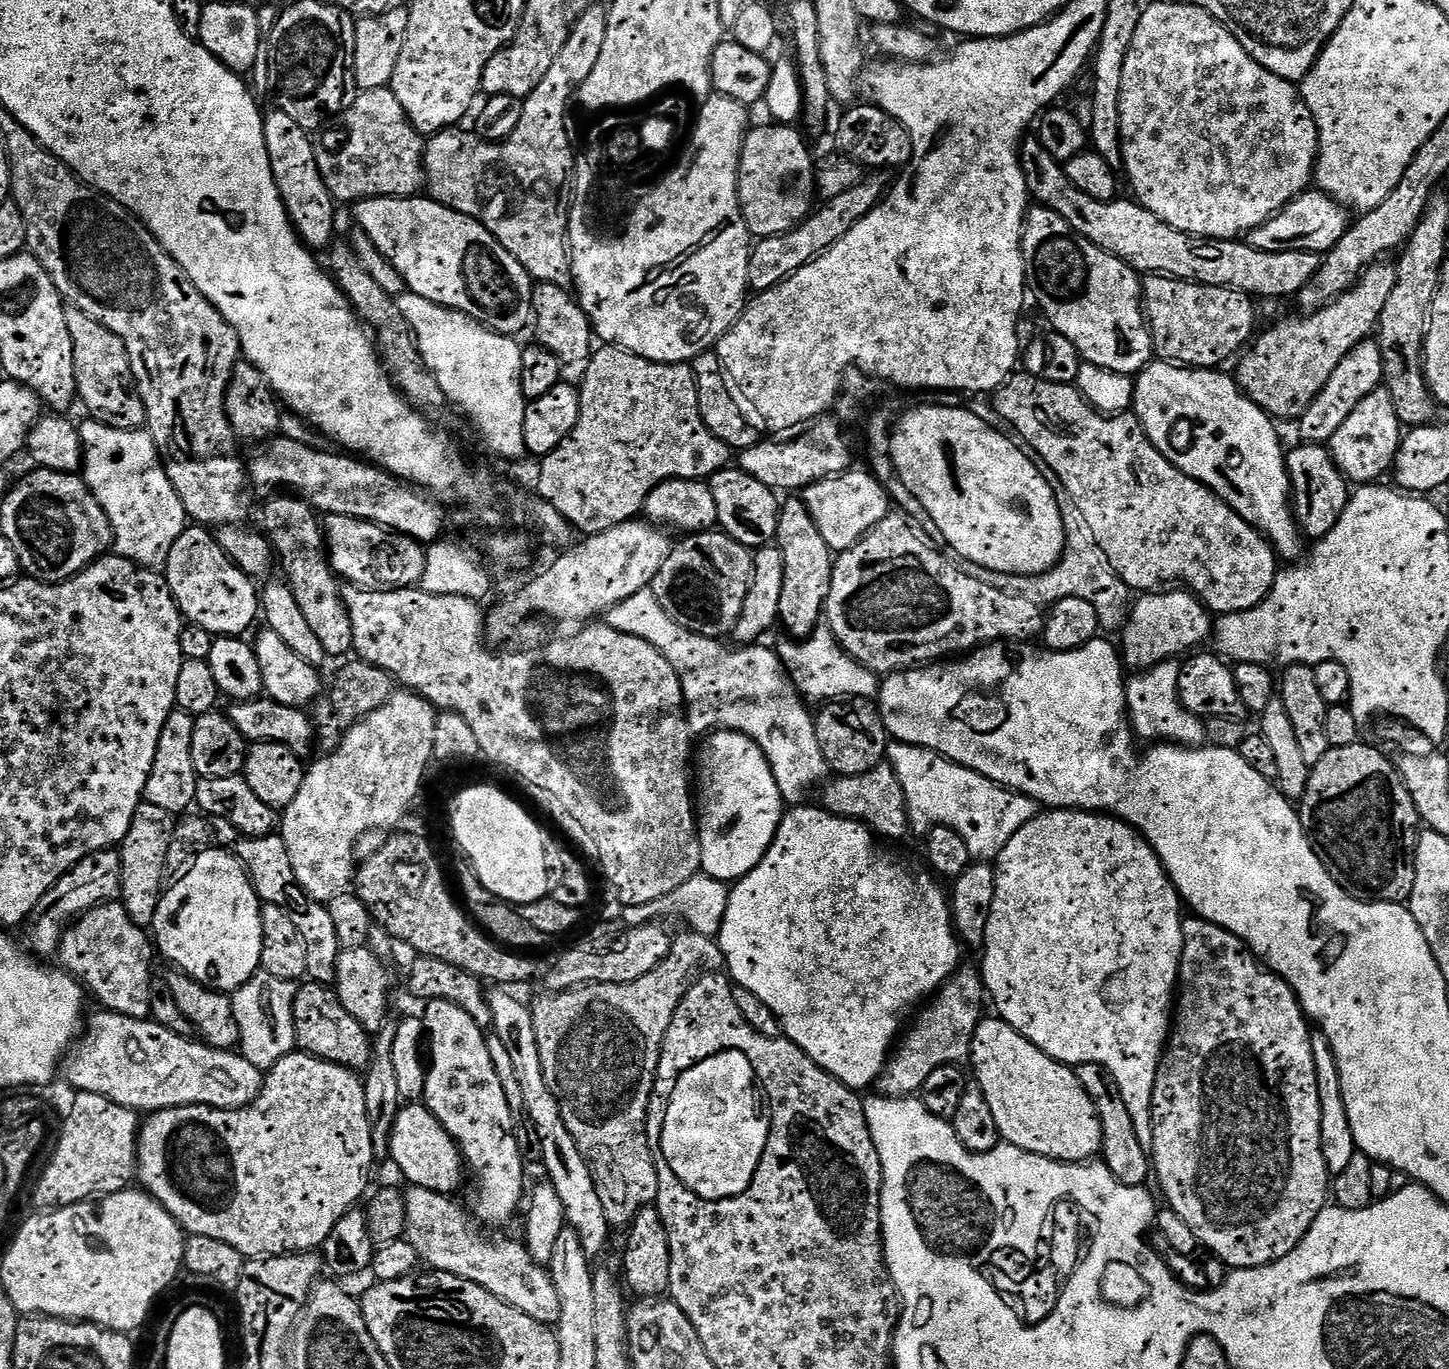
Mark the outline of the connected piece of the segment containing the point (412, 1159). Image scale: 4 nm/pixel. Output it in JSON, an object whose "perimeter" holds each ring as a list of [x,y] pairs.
{"perimeter":[[[408,1102],[401,1107],[392,1126],[388,1150],[397,1170],[409,1180],[409,1185],[417,1188],[452,1194],[459,1186],[460,1179],[466,1176],[466,1168],[455,1140],[423,1103]]]}

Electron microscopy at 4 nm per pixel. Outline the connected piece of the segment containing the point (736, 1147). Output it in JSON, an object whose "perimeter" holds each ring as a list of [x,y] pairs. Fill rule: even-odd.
{"perimeter":[[[719,1052],[677,1075],[676,1085],[668,1096],[666,1122],[658,1150],[666,1162],[667,1171],[672,1172],[700,1200],[729,1200],[744,1193],[753,1181],[769,1140],[770,1124],[769,1113],[762,1107],[758,1095],[756,1071],[754,1066],[750,1066],[746,1054]]]}

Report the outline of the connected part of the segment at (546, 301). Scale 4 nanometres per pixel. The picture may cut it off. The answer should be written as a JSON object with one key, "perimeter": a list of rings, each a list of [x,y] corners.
{"perimeter":[[[537,283],[532,289],[532,315],[534,317],[534,328],[536,324],[535,343],[539,347],[550,350],[550,354],[554,354],[554,358],[558,358],[560,378],[563,383],[579,386],[584,381],[584,375],[590,366],[594,351],[592,323],[588,321],[588,316],[584,313],[584,307],[580,305],[579,299],[567,287],[558,284]]]}

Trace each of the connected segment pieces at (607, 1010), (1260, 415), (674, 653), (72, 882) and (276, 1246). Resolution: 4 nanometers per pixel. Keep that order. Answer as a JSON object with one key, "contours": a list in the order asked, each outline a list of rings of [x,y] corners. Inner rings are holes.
{"contours":[[[[684,930],[681,936],[677,935],[673,939],[672,949],[668,957],[658,966],[654,966],[654,970],[650,970],[650,974],[638,978],[638,982],[626,982],[625,984],[586,984],[583,988],[572,989],[571,992],[544,994],[544,997],[537,1004],[533,1003],[531,1005],[534,1034],[538,1038],[538,1054],[542,1058],[544,1081],[546,1082],[546,1086],[550,1086],[550,1094],[554,1094],[554,1098],[558,1102],[566,1130],[570,1130],[570,1134],[574,1138],[574,1142],[578,1146],[582,1158],[588,1163],[588,1169],[596,1183],[598,1202],[602,1202],[602,1210],[606,1210],[606,1218],[613,1229],[627,1229],[631,1225],[633,1218],[643,1208],[655,1205],[656,1203],[656,1195],[658,1194],[658,1186],[660,1185],[660,1172],[658,1171],[658,1167],[656,1168],[656,1162],[658,1164],[658,1160],[654,1155],[654,1150],[648,1145],[646,1125],[648,1124],[648,1110],[652,1102],[654,1089],[656,1088],[656,1067],[660,1061],[662,1042],[666,1038],[666,1030],[670,1026],[670,1018],[674,1018],[674,1010],[678,1010],[682,998],[690,990],[690,986],[694,986],[694,982],[698,982],[712,972],[720,972],[724,967],[724,956],[720,953],[720,945],[713,937],[703,936],[691,930]]],[[[1153,362],[1135,377],[1134,414],[1150,442],[1174,467],[1225,500],[1267,539],[1281,561],[1299,561],[1306,540],[1296,523],[1286,448],[1280,445],[1277,425],[1240,391],[1231,375],[1222,373]]],[[[651,587],[638,590],[638,594],[613,606],[606,613],[606,623],[622,634],[630,634],[634,638],[642,638],[642,642],[650,642],[650,646],[658,649],[666,658],[666,662],[674,666],[674,670],[680,676],[688,726],[693,733],[708,734],[713,730],[727,730],[741,732],[754,741],[768,759],[768,765],[774,774],[774,782],[778,782],[778,790],[784,798],[785,805],[803,805],[807,801],[804,799],[807,798],[808,791],[815,784],[823,785],[829,779],[830,769],[822,754],[822,746],[818,746],[813,713],[811,711],[808,713],[809,705],[794,686],[792,679],[788,677],[788,673],[784,671],[784,664],[773,649],[771,652],[768,648],[760,648],[761,646],[727,648],[724,645],[727,643],[711,640],[702,634],[694,634],[678,626],[678,622],[674,622],[674,618],[670,618],[670,614],[666,614],[662,606],[658,606],[658,598],[654,598]]],[[[116,848],[98,850],[82,862],[78,862],[34,906],[28,928],[28,944],[37,957],[48,958],[60,947],[60,938],[64,929],[68,927],[73,918],[79,918],[85,912],[96,908],[100,904],[110,904],[119,901],[120,898],[120,854]]],[[[294,1050],[286,1054],[264,1077],[260,1093],[252,1104],[244,1108],[207,1108],[201,1104],[182,1106],[181,1108],[164,1108],[153,1112],[140,1125],[136,1137],[136,1168],[139,1187],[152,1196],[165,1210],[180,1223],[188,1236],[205,1236],[218,1238],[226,1246],[234,1246],[245,1258],[267,1258],[270,1256],[287,1256],[301,1252],[312,1252],[326,1242],[330,1230],[342,1217],[357,1207],[360,1199],[365,1199],[368,1188],[368,1171],[372,1160],[377,1159],[372,1141],[372,1126],[366,1112],[366,1094],[364,1081],[351,1068],[332,1064],[303,1050]]]]}

